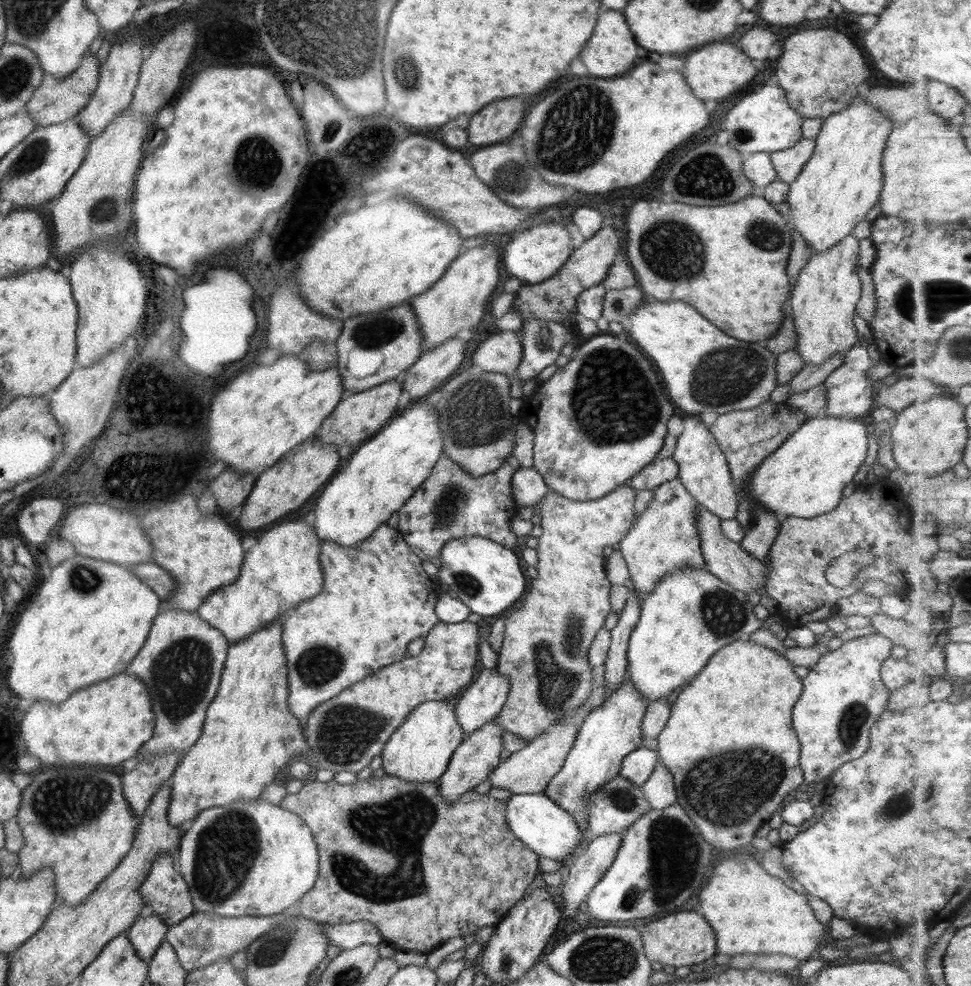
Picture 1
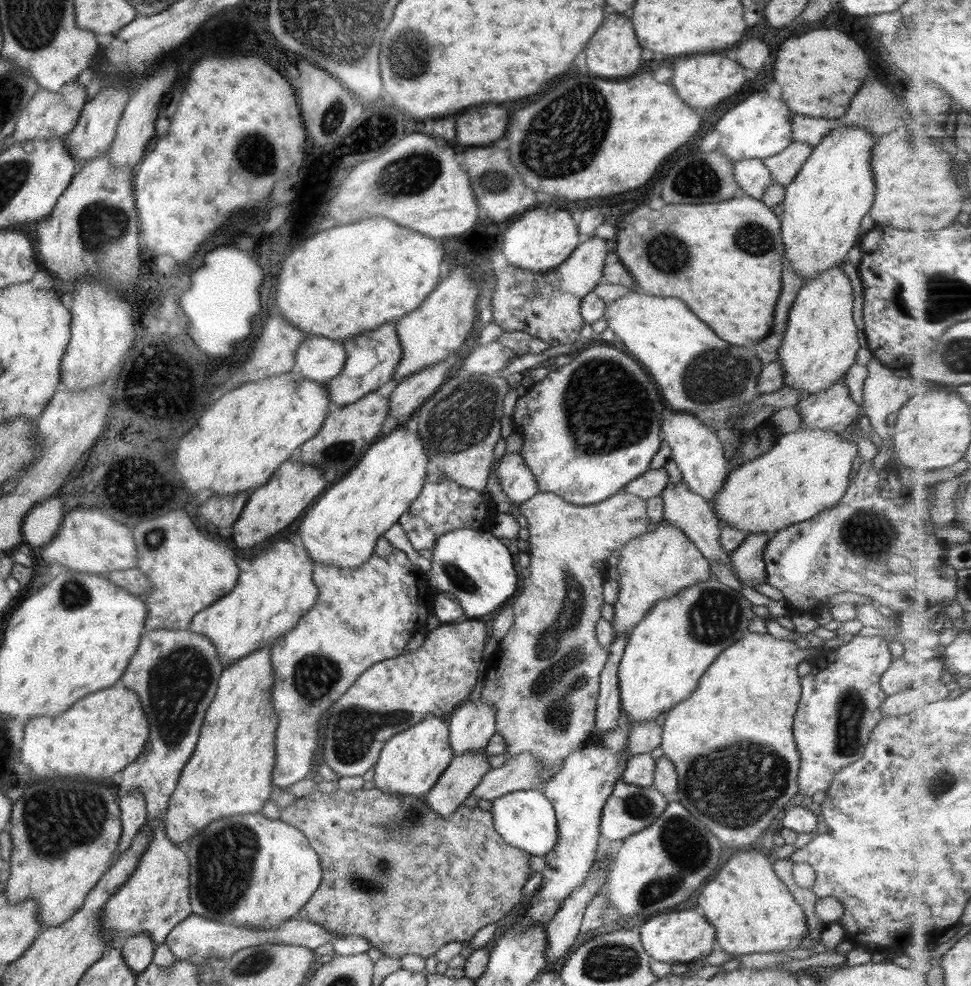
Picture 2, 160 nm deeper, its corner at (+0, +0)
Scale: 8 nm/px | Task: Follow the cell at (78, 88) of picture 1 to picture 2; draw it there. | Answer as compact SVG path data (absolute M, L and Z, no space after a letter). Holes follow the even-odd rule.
M77 80L65 84L58 92L39 88L16 121L14 132L11 134L15 138L14 143L36 138L65 138L74 130L86 104L86 97L86 88L77 83Z

